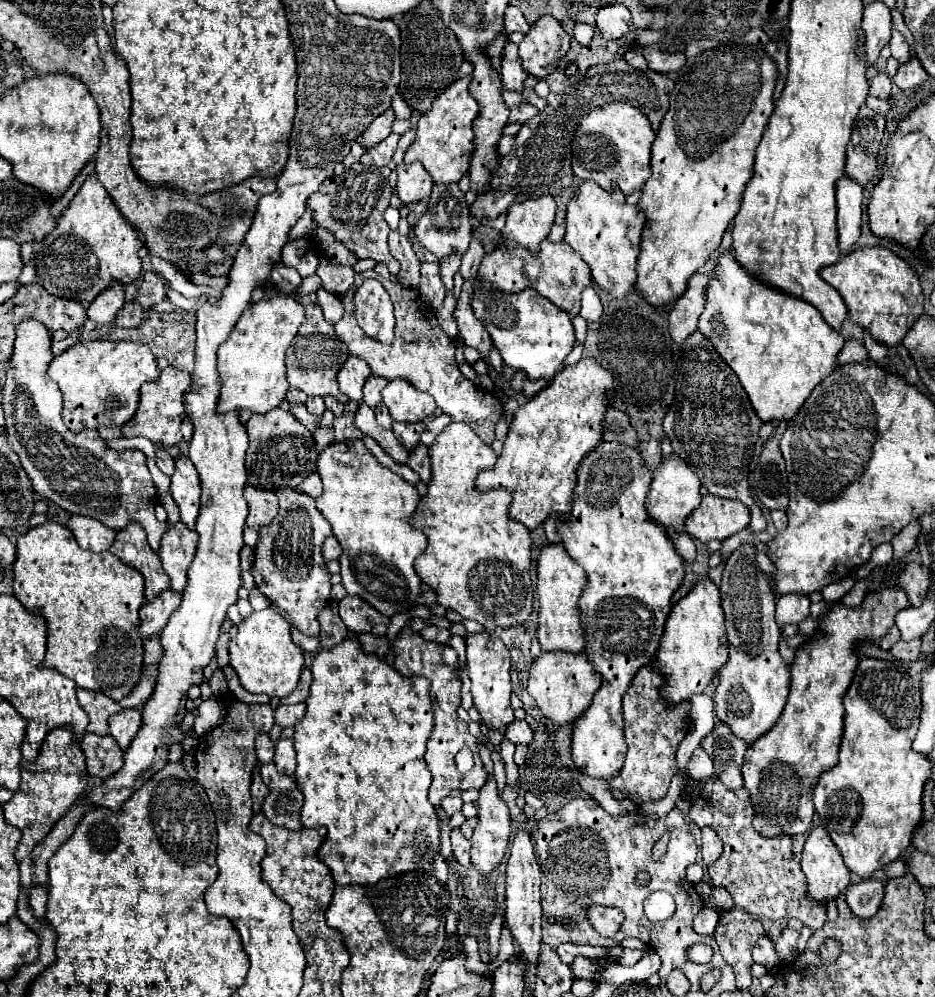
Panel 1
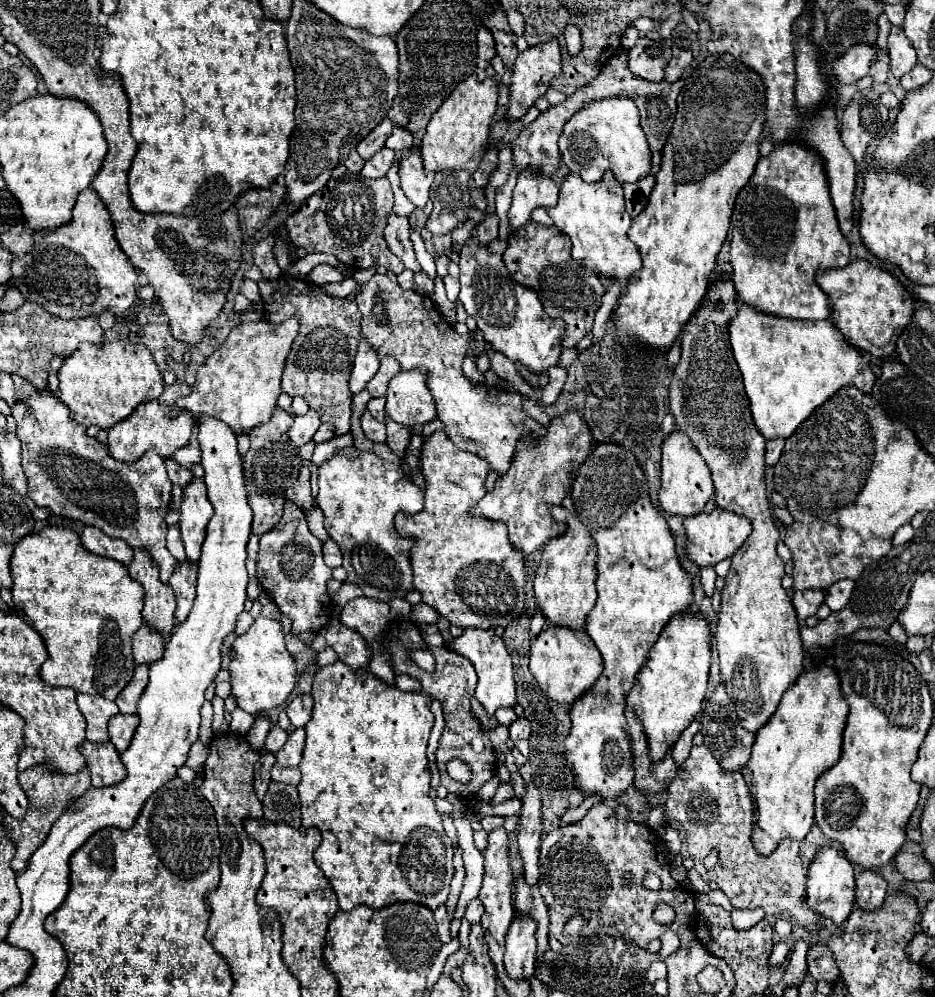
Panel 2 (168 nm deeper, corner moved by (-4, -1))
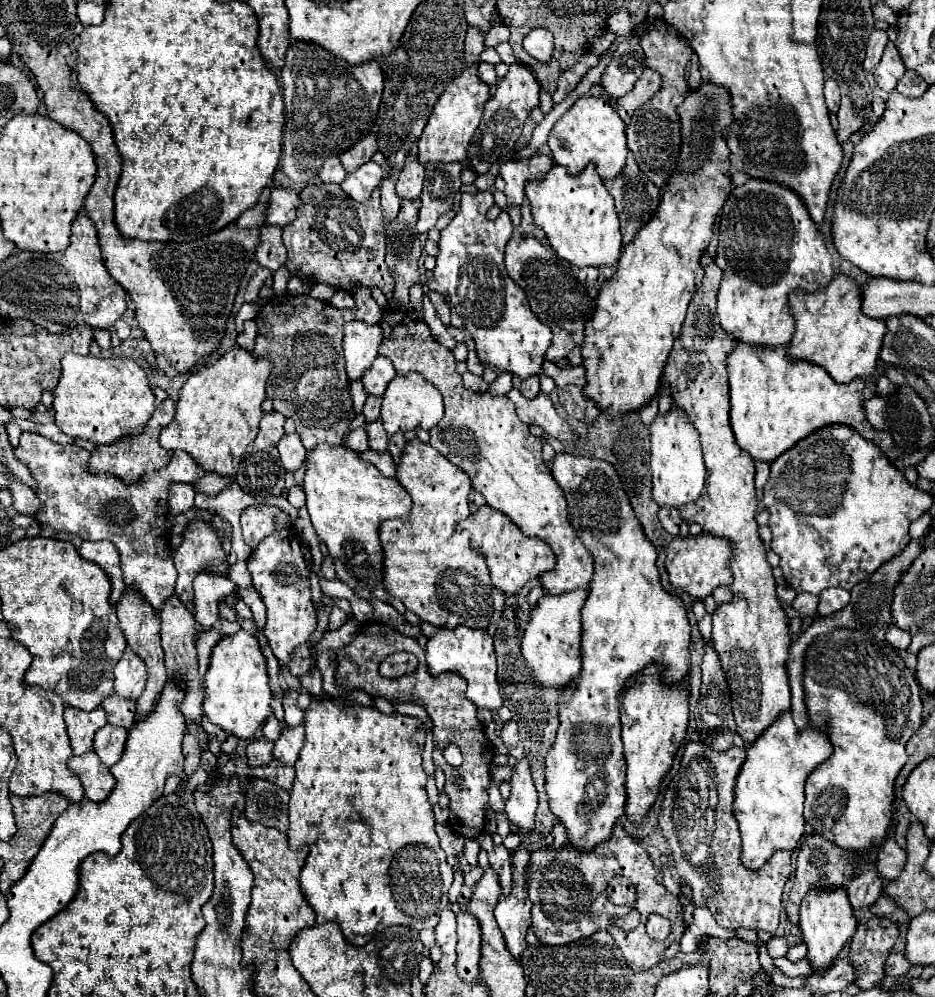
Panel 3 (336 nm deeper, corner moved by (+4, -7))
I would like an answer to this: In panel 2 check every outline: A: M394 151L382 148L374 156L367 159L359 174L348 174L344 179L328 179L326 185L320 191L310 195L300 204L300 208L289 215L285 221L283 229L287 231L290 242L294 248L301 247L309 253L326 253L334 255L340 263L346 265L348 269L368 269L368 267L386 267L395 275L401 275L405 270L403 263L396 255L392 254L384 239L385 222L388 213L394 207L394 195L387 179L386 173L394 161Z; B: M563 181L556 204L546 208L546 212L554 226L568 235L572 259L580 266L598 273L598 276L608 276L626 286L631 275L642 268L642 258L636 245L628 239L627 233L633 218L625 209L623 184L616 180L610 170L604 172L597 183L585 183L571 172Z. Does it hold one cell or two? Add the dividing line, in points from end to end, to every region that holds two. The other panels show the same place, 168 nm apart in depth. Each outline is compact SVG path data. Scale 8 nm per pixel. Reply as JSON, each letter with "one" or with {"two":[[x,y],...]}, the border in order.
{"A":{"two":[[359,173],[361,176],[371,178],[384,176]]},"B":"one"}

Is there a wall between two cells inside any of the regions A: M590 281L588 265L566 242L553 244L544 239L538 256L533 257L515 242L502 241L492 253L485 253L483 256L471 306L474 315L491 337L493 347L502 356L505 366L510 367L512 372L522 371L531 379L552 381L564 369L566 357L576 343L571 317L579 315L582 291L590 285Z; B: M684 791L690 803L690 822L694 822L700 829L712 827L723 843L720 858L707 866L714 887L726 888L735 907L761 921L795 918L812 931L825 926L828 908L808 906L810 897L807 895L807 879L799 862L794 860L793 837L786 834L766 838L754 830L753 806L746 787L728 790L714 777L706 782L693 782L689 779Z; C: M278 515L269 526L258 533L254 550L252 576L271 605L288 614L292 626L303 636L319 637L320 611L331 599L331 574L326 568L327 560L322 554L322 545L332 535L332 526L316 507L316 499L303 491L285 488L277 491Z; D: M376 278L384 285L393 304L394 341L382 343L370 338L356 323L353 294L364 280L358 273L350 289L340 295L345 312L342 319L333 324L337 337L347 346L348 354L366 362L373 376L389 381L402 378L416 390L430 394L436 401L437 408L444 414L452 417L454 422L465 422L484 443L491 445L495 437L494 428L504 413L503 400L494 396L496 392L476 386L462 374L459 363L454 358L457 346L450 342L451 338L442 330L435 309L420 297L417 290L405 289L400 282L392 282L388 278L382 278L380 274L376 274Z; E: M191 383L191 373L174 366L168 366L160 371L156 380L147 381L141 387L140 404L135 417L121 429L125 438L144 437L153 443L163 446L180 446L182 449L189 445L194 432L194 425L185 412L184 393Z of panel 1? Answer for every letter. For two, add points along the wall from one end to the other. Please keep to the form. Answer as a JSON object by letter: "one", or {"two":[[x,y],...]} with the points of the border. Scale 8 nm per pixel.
{"A":{"two":[[478,280],[482,287],[499,289],[502,292],[511,293],[532,287],[571,316]]},"B":"one","C":"one","D":"one","E":"one"}

